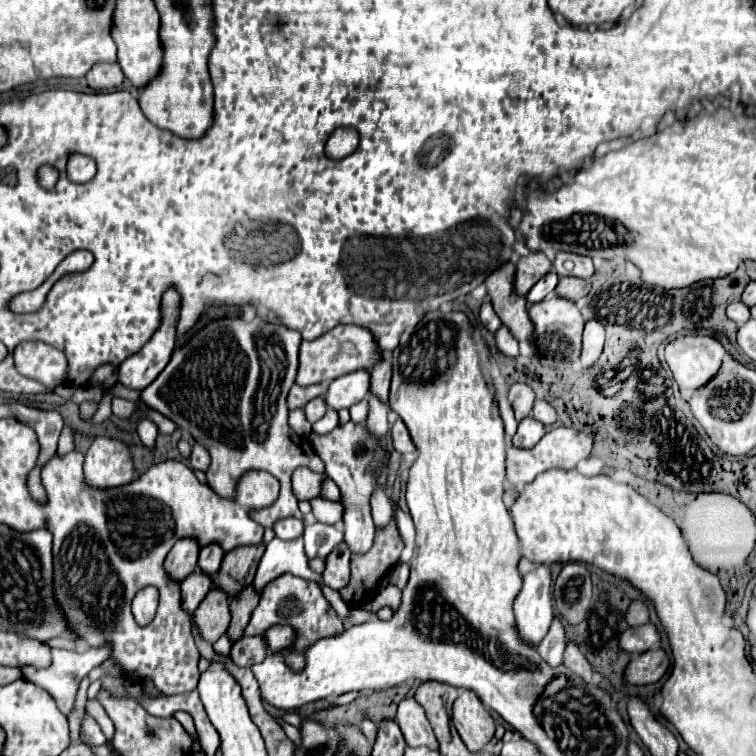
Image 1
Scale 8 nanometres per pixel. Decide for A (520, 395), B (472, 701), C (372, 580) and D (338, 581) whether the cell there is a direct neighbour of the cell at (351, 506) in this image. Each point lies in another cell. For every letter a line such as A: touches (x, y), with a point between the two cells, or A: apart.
A: apart
B: apart
C: touches (371, 547)
D: touches (348, 547)

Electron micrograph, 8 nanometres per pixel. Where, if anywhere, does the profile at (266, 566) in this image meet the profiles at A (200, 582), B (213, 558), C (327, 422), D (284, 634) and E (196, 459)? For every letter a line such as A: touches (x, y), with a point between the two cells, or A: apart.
A: apart
B: apart
C: apart
D: apart
E: apart

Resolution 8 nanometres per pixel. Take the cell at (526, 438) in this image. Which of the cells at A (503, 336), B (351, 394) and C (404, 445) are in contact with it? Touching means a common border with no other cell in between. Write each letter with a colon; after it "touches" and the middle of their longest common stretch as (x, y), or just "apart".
A: apart
B: apart
C: apart

